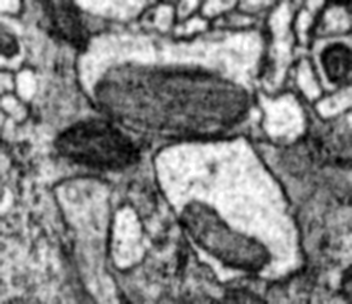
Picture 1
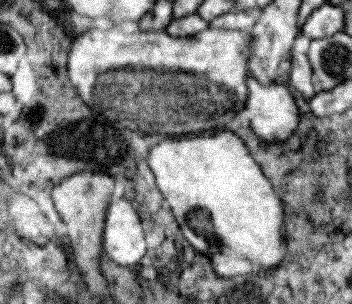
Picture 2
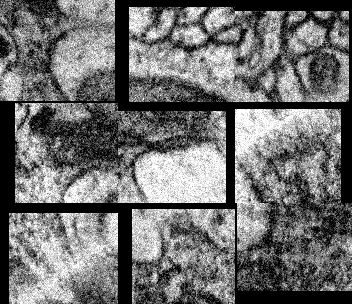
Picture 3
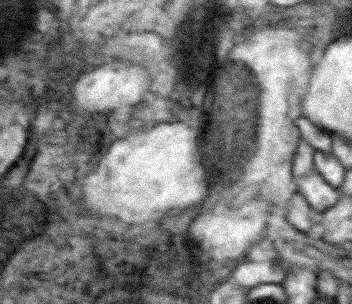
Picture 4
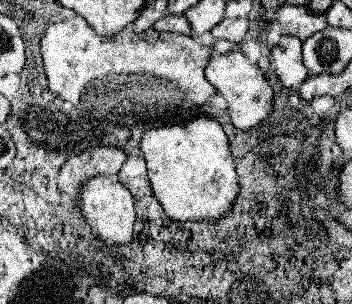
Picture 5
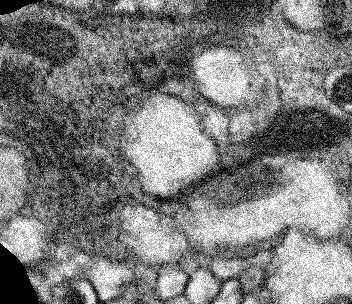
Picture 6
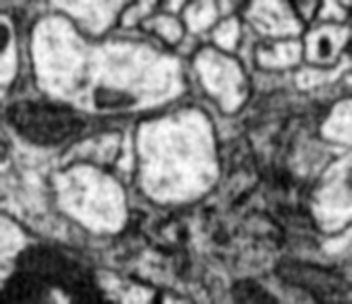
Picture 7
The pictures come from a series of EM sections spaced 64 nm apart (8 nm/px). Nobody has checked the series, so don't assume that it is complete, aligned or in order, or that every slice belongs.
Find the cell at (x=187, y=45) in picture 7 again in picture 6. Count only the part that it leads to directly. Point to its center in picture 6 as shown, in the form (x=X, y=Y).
(x=191, y=261)

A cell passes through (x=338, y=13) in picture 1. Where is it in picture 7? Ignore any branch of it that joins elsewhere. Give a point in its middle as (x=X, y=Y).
(x=271, y=16)

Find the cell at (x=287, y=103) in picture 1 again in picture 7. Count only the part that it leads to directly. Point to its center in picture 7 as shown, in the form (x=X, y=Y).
(x=222, y=76)

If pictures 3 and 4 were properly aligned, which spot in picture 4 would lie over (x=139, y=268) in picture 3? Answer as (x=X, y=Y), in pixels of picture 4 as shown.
(x=64, y=91)

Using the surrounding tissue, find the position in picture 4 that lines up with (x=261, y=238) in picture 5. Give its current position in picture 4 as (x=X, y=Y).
(x=86, y=233)

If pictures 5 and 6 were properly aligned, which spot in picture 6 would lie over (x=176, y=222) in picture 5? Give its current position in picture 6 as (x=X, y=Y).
(x=150, y=87)

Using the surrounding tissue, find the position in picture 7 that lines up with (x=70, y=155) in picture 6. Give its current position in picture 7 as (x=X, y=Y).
(x=276, y=188)

